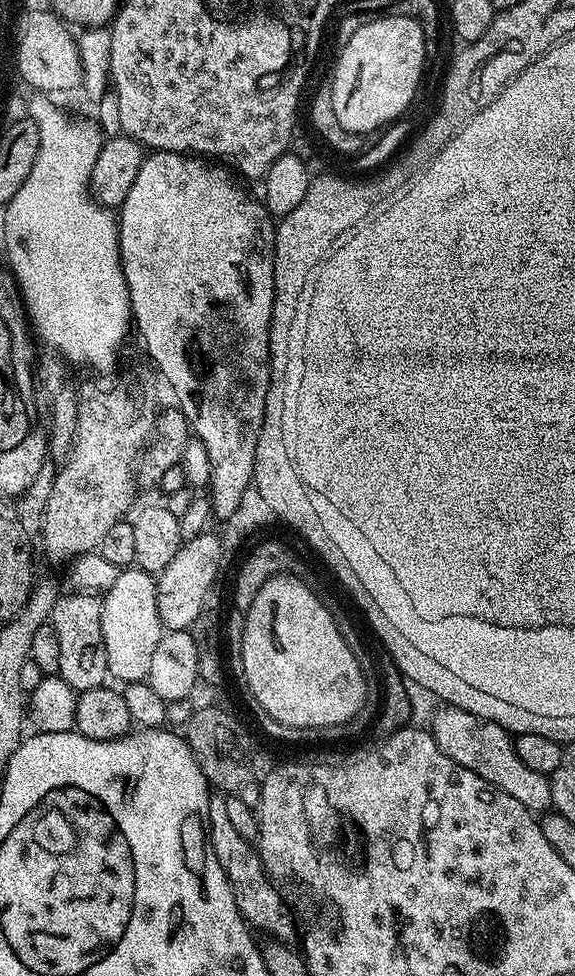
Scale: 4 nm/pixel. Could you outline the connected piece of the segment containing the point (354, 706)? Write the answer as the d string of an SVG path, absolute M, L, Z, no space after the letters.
M275 576L270 578L254 594L254 602L243 613L244 630L241 638L241 669L248 683L247 694L253 695L257 705L271 718L290 728L316 728L338 726L355 719L364 704L367 683L360 662L338 634L335 618L323 605L322 599L299 576Z

